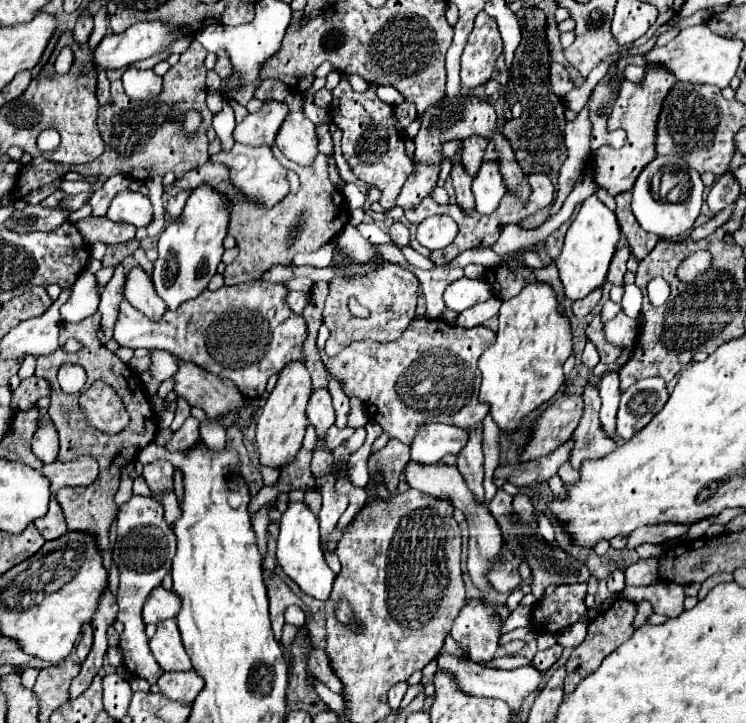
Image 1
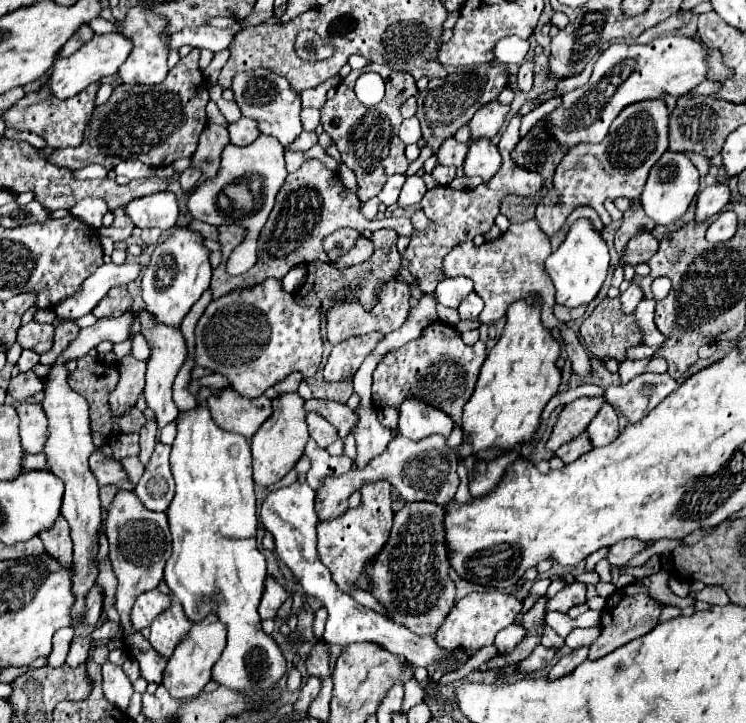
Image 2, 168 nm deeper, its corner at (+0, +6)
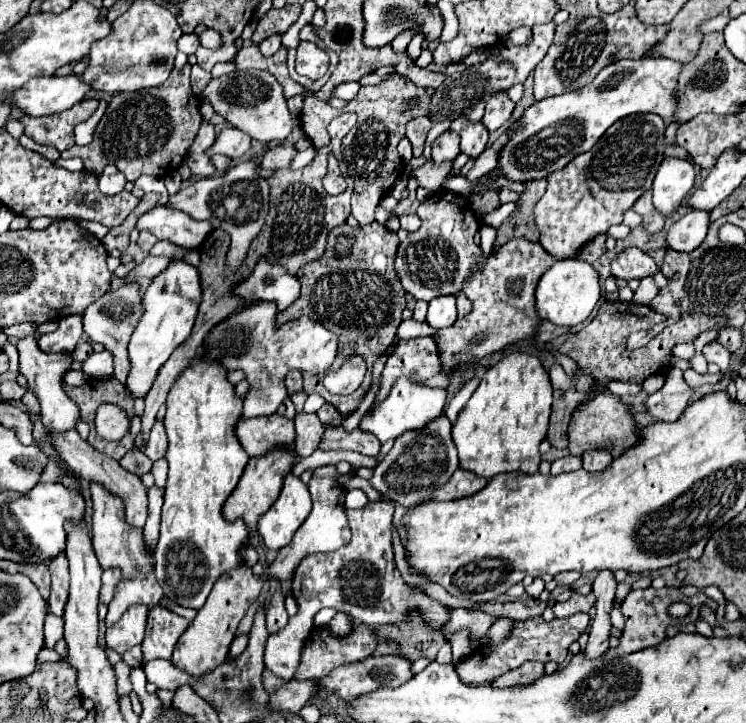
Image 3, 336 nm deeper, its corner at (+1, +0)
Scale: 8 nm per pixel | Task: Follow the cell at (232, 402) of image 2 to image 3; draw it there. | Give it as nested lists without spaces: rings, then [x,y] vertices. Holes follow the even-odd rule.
[[[280,414],[242,420],[236,428],[236,436],[248,456],[264,456],[270,450],[286,448],[294,450],[296,430],[294,420],[288,420]]]

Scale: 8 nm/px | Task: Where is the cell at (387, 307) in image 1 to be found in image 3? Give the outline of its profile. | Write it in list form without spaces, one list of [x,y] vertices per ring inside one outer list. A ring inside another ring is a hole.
[[[404,320],[396,332],[398,340],[410,340],[416,336],[432,336],[434,328],[430,328],[426,322],[416,322],[416,320]]]

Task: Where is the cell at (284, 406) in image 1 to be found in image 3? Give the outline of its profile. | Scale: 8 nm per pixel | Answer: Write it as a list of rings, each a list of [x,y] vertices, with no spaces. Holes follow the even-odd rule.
[[[268,452],[268,456],[260,456],[260,458],[250,458],[248,468],[244,470],[244,476],[240,478],[238,488],[232,492],[232,496],[228,496],[228,500],[224,502],[224,518],[228,522],[234,522],[238,518],[244,520],[246,530],[250,536],[254,536],[256,528],[258,528],[258,518],[274,504],[274,500],[280,494],[282,488],[282,480],[284,476],[292,470],[292,462],[294,462],[294,452]]]

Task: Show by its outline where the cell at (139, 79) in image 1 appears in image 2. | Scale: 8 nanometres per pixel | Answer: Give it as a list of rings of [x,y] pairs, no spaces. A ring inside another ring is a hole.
[[[135,6],[129,9],[126,19],[121,24],[113,24],[101,16],[93,18],[89,22],[89,26],[93,28],[93,32],[97,34],[105,34],[105,32],[115,32],[121,30],[121,34],[131,36],[133,38],[133,52],[129,54],[129,62],[123,62],[123,66],[119,68],[119,76],[125,84],[159,84],[165,76],[167,76],[167,36],[165,36],[165,26],[167,22],[163,18],[157,18],[155,14],[149,14],[147,8],[143,6]]]

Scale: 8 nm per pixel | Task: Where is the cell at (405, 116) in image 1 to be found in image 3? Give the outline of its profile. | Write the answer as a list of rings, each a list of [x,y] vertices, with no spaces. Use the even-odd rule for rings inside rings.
[[[414,118],[414,120],[408,122],[406,138],[408,138],[410,144],[412,144],[414,158],[422,156],[424,140],[426,140],[426,134],[428,134],[430,128],[432,128],[432,122],[430,122],[428,118]]]

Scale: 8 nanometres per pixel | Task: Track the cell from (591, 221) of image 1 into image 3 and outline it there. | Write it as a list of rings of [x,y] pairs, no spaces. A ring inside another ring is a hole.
[[[560,260],[538,282],[536,314],[540,320],[550,320],[556,326],[578,326],[590,316],[598,298],[598,272],[584,260]]]

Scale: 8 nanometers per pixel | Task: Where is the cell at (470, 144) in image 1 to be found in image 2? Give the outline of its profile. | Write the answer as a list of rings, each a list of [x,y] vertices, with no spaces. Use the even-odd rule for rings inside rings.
[[[497,100],[489,102],[489,104],[491,106],[483,106],[481,110],[477,110],[477,114],[469,122],[471,142],[475,142],[479,138],[493,138],[501,130],[501,126],[507,118],[507,112],[509,112],[507,104],[499,104]]]

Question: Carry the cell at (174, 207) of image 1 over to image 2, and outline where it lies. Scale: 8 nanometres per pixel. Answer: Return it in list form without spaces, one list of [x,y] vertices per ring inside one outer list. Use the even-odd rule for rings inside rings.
[[[187,168],[187,170],[181,174],[181,180],[179,180],[179,182],[181,182],[181,190],[187,192],[187,194],[193,192],[193,188],[197,186],[199,180],[201,180],[201,172],[199,172],[199,170],[189,170],[189,168]]]

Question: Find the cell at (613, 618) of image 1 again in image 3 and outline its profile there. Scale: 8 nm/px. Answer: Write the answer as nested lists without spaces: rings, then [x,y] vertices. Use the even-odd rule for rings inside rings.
[[[646,588],[646,590],[632,590],[628,594],[628,598],[624,600],[622,604],[622,614],[626,618],[626,628],[624,628],[624,634],[620,638],[620,646],[616,650],[608,650],[604,656],[608,658],[618,658],[618,656],[626,656],[626,654],[632,654],[632,652],[638,652],[638,650],[644,650],[644,648],[650,648],[650,646],[656,646],[660,642],[664,642],[666,638],[666,626],[670,624],[678,624],[678,620],[672,620],[668,614],[666,614],[666,606],[670,606],[672,602],[678,602],[678,600],[684,600],[692,606],[692,612],[690,616],[684,620],[686,624],[694,624],[696,620],[702,620],[700,616],[700,608],[702,606],[710,606],[712,610],[718,608],[718,604],[714,600],[710,600],[706,594],[698,592],[694,596],[686,596],[682,594],[678,588],[662,588],[662,590],[656,590],[656,588]]]

